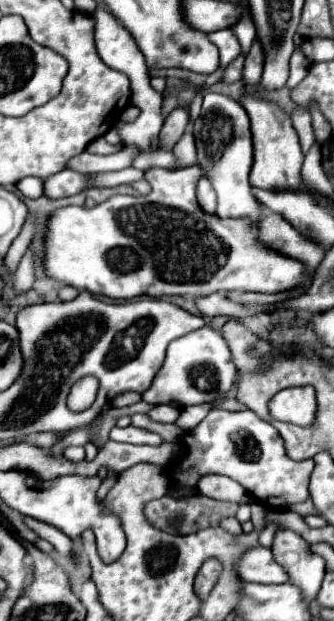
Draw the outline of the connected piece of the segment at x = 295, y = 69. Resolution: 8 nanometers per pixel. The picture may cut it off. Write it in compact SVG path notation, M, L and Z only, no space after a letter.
M300 45L295 47L295 50L290 58L289 63L289 79L286 86L289 89L295 88L295 85L304 79L308 73L310 63L303 55Z

